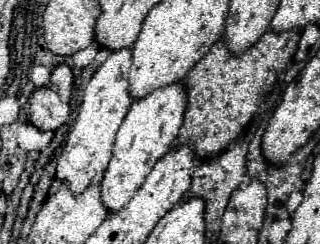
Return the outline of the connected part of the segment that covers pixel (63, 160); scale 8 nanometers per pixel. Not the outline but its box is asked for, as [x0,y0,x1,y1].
[55,50,133,196]

